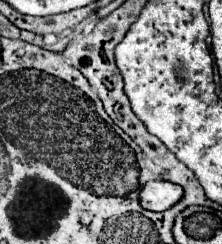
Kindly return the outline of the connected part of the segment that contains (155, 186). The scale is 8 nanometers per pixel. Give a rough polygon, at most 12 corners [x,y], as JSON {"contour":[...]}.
{"contour":[[166,180],[148,182],[140,192],[146,210],[164,212],[178,204],[184,188]]}

